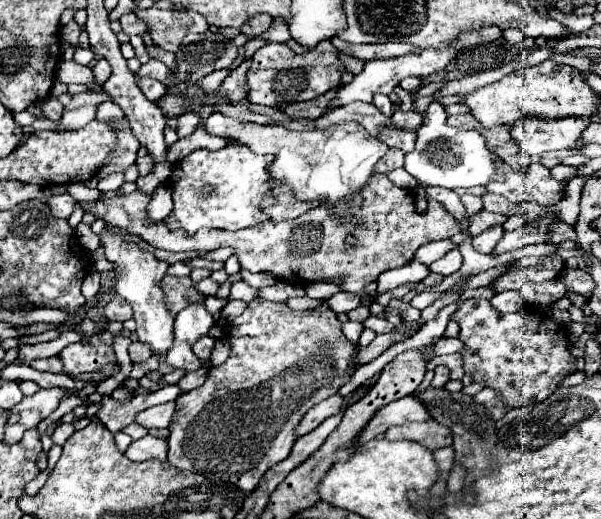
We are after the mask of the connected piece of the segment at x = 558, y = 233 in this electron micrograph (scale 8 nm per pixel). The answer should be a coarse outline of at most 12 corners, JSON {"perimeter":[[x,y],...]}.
{"perimeter":[[563,221],[549,225],[549,243],[559,245],[577,235]]}

